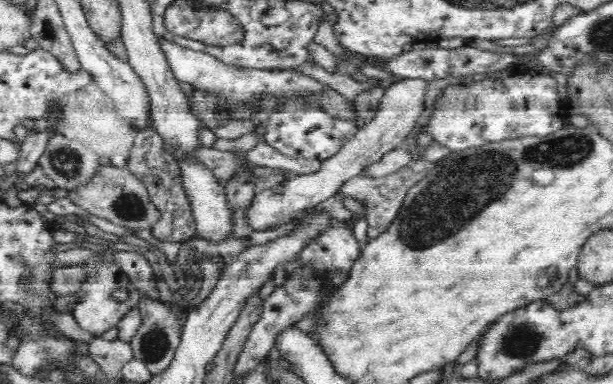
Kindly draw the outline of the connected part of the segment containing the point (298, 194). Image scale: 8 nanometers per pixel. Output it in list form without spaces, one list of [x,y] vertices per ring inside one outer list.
[[[403,79],[394,82],[384,90],[375,116],[358,127],[357,134],[328,160],[322,162],[321,170],[315,174],[297,175],[284,180],[270,190],[256,194],[247,210],[247,223],[254,231],[273,230],[291,223],[301,213],[315,208],[321,202],[335,196],[351,178],[360,176],[367,167],[381,160],[405,140],[410,140],[417,126],[417,120],[424,111],[424,99],[429,81]]]

